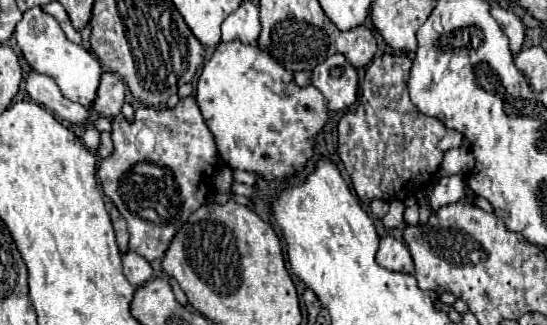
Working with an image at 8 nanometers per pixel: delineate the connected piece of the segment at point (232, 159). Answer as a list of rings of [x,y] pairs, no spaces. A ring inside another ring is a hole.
[[[242,42],[218,44],[214,56],[202,68],[196,102],[216,138],[220,158],[230,168],[254,172],[266,180],[282,180],[296,174],[312,156],[314,136],[328,120],[324,96],[314,86],[300,88],[294,82],[294,76],[284,70],[284,66],[280,66],[266,50]]]

